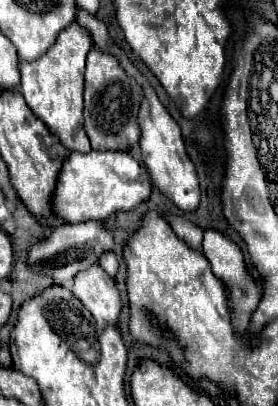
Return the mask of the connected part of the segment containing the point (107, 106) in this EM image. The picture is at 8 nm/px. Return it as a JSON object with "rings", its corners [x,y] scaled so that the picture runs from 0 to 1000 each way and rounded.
{"rings":[[[327,121],[313,135],[313,175],[306,175],[306,323],[327,342],[327,362],[342,372],[464,372],[500,352],[500,264],[514,249],[514,214],[471,190],[428,155],[428,145],[399,131]]]}

